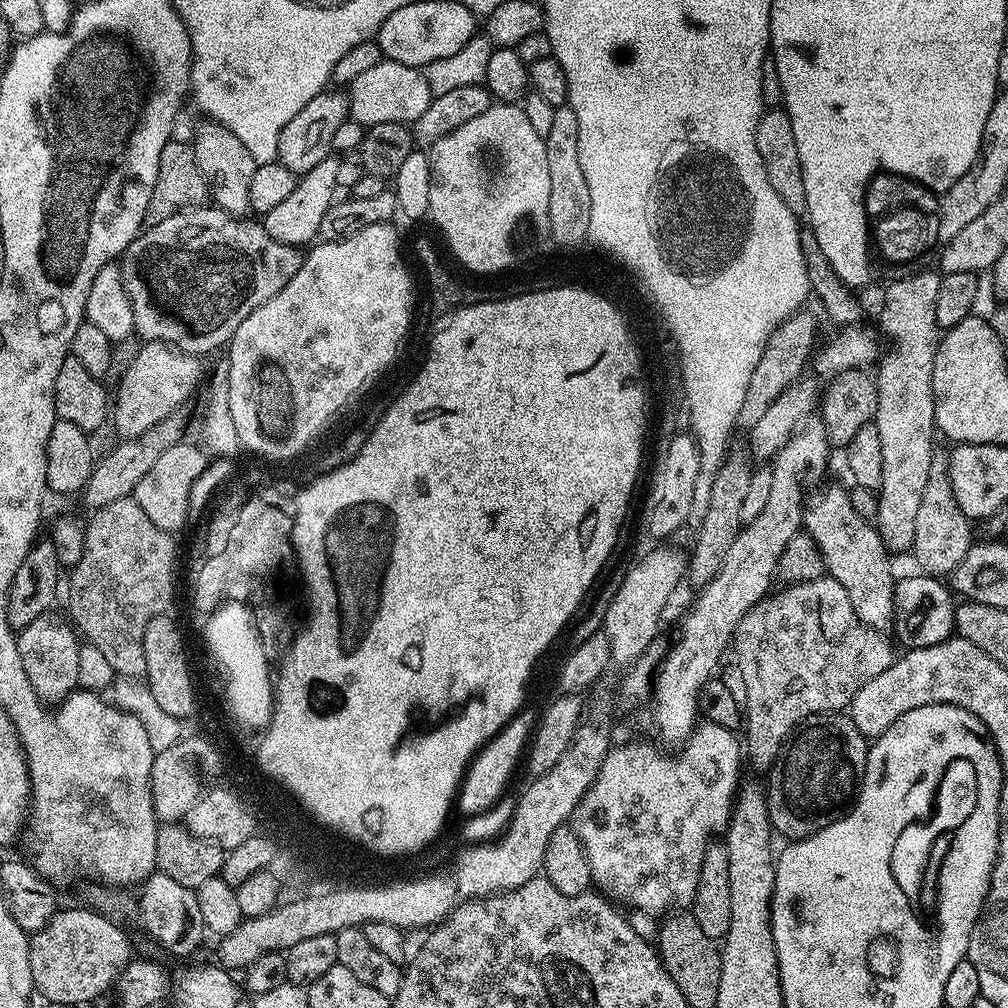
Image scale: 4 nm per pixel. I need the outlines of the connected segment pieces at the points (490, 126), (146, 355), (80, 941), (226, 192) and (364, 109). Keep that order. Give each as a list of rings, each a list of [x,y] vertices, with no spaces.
[[[493,103],[492,108],[486,110],[486,114],[478,114],[478,118],[458,126],[454,134],[446,134],[446,138],[431,145],[432,185],[428,216],[444,235],[444,240],[456,260],[462,258],[476,269],[496,269],[508,264],[509,251],[506,250],[505,240],[508,240],[512,225],[524,212],[530,211],[539,215],[545,213],[548,200],[545,153],[546,146],[542,146],[542,136],[534,131],[534,126],[530,126],[519,103]]]
[[[144,342],[139,346],[124,372],[120,390],[114,394],[114,420],[116,416],[116,428],[124,438],[145,436],[158,422],[173,415],[183,400],[191,398],[200,380],[200,364],[196,361],[199,359],[193,353],[159,342]]]
[[[61,907],[42,926],[42,930],[31,933],[28,942],[30,954],[30,974],[35,995],[52,1004],[88,1004],[96,1000],[104,991],[111,989],[119,978],[120,972],[134,959],[132,944],[128,936],[112,920],[107,920],[105,913],[93,910],[91,907],[64,908]]]
[[[204,122],[190,143],[198,170],[202,170],[202,178],[206,178],[208,183],[211,203],[231,216],[247,217],[250,212],[250,178],[254,178],[254,170],[258,166],[250,150],[246,150],[242,141],[230,134],[226,126],[215,122]]]
[[[381,58],[378,66],[354,78],[350,85],[350,116],[365,126],[382,122],[411,125],[419,116],[426,114],[432,97],[431,86],[421,69]]]

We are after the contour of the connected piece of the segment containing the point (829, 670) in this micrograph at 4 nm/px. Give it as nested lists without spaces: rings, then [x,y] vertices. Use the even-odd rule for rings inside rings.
[[[825,574],[816,580],[787,585],[783,590],[785,592],[780,592],[777,596],[769,595],[755,604],[738,622],[734,637],[736,656],[740,659],[736,668],[744,683],[742,720],[746,728],[748,724],[746,760],[760,774],[766,774],[772,769],[784,743],[803,720],[817,716],[820,712],[847,709],[856,691],[866,686],[870,678],[878,678],[878,674],[890,670],[890,666],[898,658],[898,652],[892,649],[893,641],[888,641],[883,631],[863,624],[858,614],[854,614],[850,597],[833,576]]]

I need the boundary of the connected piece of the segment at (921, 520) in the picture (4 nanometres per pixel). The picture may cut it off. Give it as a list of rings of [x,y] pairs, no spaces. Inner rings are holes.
[[[936,454],[932,457],[930,466],[930,478],[926,478],[926,487],[922,489],[922,502],[918,506],[918,519],[914,522],[914,542],[910,549],[911,555],[916,555],[916,564],[921,573],[937,578],[951,577],[952,572],[966,558],[974,543],[972,537],[973,521],[969,520],[962,510],[958,510],[958,502],[954,502],[954,490],[950,490],[950,478],[948,477],[948,458],[944,454]]]

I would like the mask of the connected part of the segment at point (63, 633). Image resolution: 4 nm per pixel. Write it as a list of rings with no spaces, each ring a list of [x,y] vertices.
[[[55,611],[43,612],[30,626],[19,629],[16,645],[22,658],[22,670],[30,678],[34,694],[46,706],[61,704],[70,693],[77,691],[79,674],[79,650],[82,645],[77,629],[63,615],[55,616]]]

